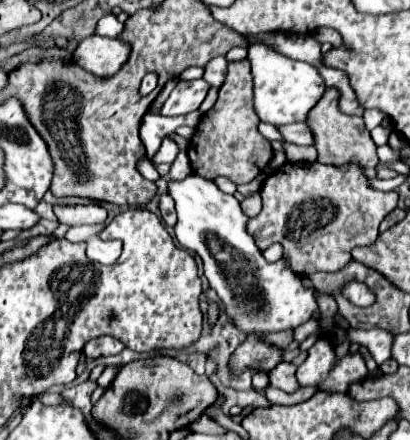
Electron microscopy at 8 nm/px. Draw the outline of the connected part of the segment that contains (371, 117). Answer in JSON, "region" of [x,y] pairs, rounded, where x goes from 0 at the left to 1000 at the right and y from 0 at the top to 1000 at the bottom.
{"region":[[[895,248],[895,252],[885,257],[885,270],[890,270],[890,289],[905,298],[905,293],[915,293],[920,284],[929,284],[929,275],[939,270],[939,257],[924,252],[924,248]]]}

